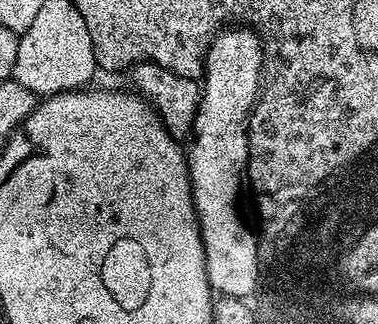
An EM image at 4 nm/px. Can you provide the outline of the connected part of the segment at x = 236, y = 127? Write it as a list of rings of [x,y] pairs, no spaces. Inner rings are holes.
[[[237,26],[224,31],[207,49],[205,71],[201,77],[202,100],[199,112],[196,114],[193,133],[195,145],[192,146],[191,152],[189,148],[191,198],[195,201],[199,232],[203,236],[207,277],[212,289],[221,294],[247,292],[252,288],[255,278],[254,245],[251,238],[255,228],[250,223],[246,224],[242,214],[239,213],[239,191],[242,190],[243,184],[245,188],[245,173],[248,168],[249,117],[255,111],[261,91],[261,81],[264,79],[263,48],[265,49],[264,41],[246,27]]]

